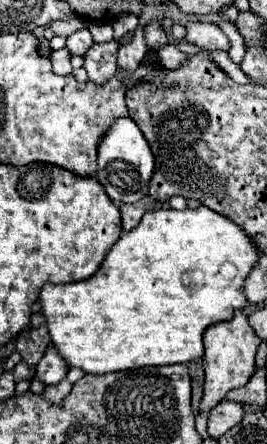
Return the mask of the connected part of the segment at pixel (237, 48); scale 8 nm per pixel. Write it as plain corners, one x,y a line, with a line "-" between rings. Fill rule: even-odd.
220,20
218,26
222,28
222,32
226,32
226,36
228,36
228,40
230,40
229,55
231,60
240,66
245,54
245,46
244,42
242,42
240,32
236,30
234,22
230,22
230,20

